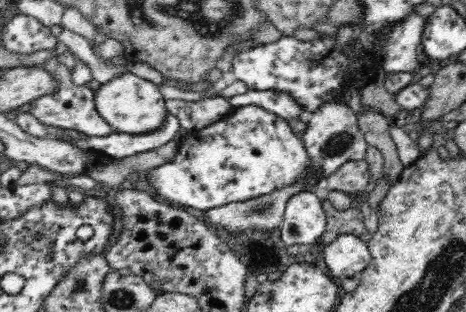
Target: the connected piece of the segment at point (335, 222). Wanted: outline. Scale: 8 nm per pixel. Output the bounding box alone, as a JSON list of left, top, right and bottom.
[319,199,365,246]

